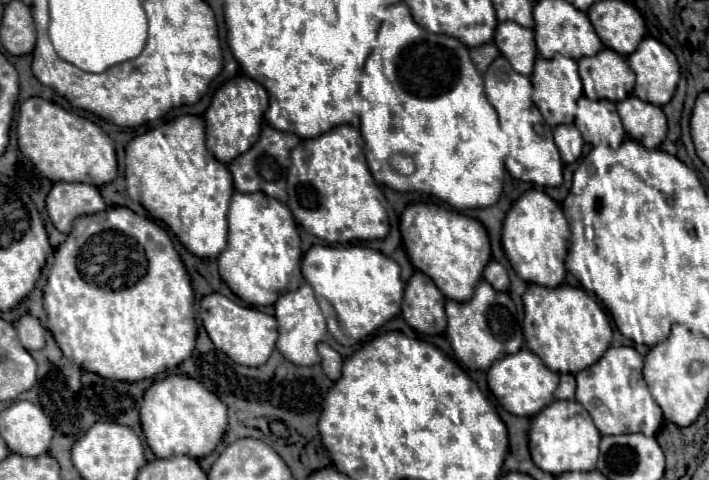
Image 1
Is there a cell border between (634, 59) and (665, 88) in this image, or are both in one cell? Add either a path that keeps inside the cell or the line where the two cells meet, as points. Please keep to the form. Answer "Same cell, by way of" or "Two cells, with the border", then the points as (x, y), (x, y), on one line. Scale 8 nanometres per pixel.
Same cell, by way of (642, 69), (660, 84)

